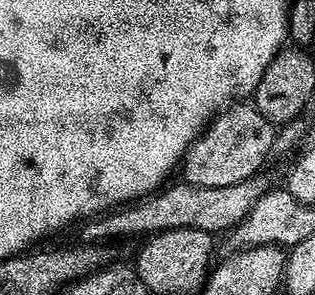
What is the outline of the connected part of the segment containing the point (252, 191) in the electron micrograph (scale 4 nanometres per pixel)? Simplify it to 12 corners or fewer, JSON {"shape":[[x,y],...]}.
{"shape":[[171,183],[81,225],[106,242],[195,228],[229,233],[271,191]]}

